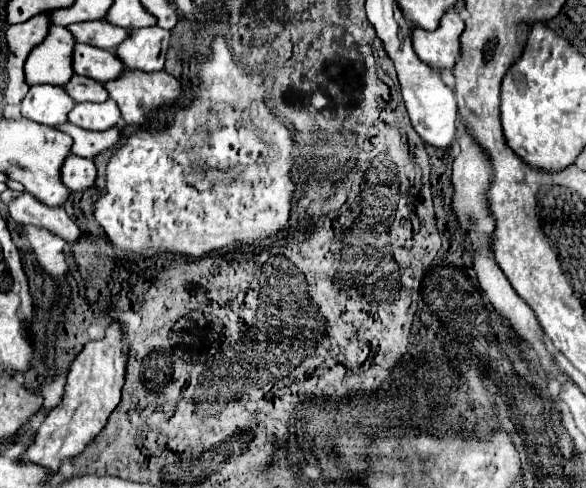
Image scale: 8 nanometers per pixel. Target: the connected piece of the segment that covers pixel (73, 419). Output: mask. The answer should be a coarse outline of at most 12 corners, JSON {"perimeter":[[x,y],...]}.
{"perimeter":[[122,324],[72,362],[60,404],[20,456],[50,472],[80,456],[120,402]]}

